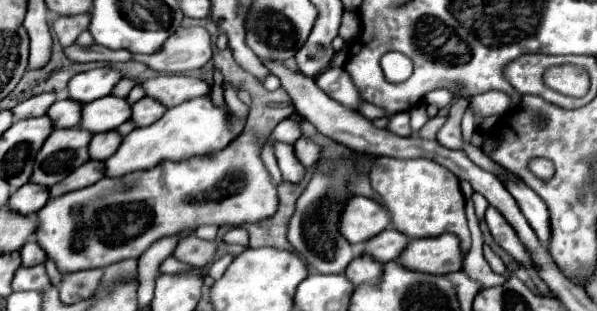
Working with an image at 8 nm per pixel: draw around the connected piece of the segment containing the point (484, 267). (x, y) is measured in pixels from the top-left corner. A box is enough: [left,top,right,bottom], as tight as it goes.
[462,200,506,288]

